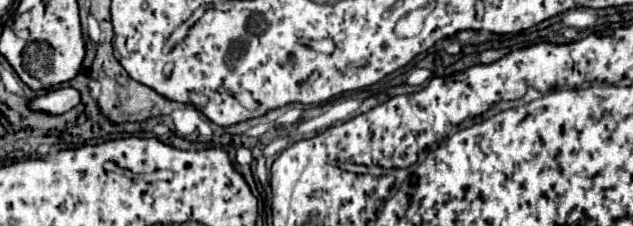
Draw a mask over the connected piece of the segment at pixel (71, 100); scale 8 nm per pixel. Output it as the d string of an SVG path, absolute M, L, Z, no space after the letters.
M62 87L62 89L52 89L42 95L32 97L28 101L28 109L48 113L48 115L62 115L68 109L72 109L74 105L78 105L78 101L80 101L80 95L76 89Z

